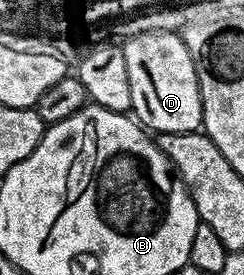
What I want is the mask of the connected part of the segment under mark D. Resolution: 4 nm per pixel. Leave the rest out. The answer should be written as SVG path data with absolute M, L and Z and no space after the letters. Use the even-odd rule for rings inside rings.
M147 31L144 35L133 36L128 43L124 42L122 49L125 53L125 69L129 72L134 118L155 133L176 135L182 131L199 131L203 121L201 93L193 57L183 43L182 34Z

